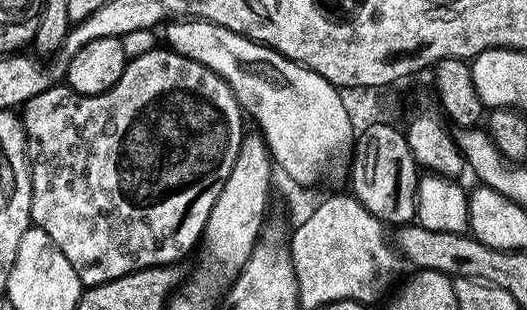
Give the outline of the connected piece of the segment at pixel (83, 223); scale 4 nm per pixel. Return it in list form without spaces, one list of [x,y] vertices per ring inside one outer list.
[[[156,50],[130,61],[121,82],[117,82],[113,90],[100,96],[77,96],[72,88],[53,86],[45,94],[37,94],[37,98],[27,103],[22,109],[21,119],[27,131],[31,161],[33,182],[31,219],[34,227],[45,230],[45,234],[53,238],[61,254],[69,258],[69,266],[77,270],[77,278],[81,278],[84,289],[117,282],[121,278],[149,268],[170,268],[177,264],[177,260],[189,255],[194,248],[196,251],[200,247],[203,231],[207,228],[209,214],[213,214],[213,206],[217,206],[217,198],[221,198],[221,190],[225,190],[225,182],[229,182],[233,166],[237,166],[237,158],[241,154],[241,146],[245,139],[245,131],[243,132],[245,113],[230,86],[217,74],[213,74],[213,70],[170,50]]]

